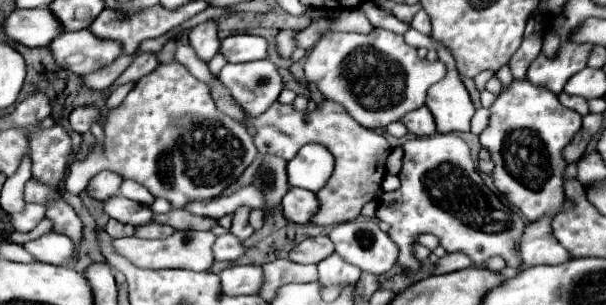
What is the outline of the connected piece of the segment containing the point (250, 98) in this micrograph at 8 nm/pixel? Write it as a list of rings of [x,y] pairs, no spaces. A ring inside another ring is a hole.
[[[269,59],[251,63],[227,63],[219,73],[219,81],[253,117],[267,111],[283,89],[281,75]]]

